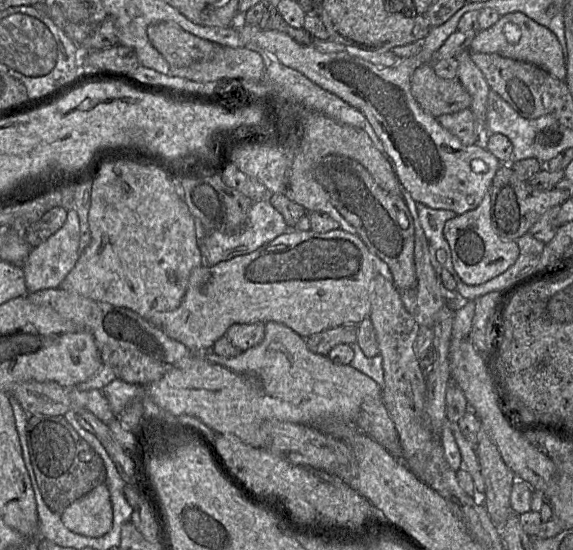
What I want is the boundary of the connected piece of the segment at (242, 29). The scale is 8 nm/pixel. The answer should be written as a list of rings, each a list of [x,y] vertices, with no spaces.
[[[240,21],[235,22],[234,25],[243,47],[253,51],[262,49],[273,54],[286,67],[300,72],[322,90],[337,96],[343,102],[359,110],[382,142],[402,189],[408,192],[413,200],[431,208],[452,210],[457,215],[475,209],[482,202],[502,162],[482,143],[464,145],[458,137],[442,127],[437,118],[419,106],[411,93],[410,81],[413,71],[424,63],[420,64],[412,57],[401,59],[393,67],[377,67],[348,53],[323,53],[311,45],[305,46],[297,43],[280,31],[262,30],[258,26],[241,25]]]

